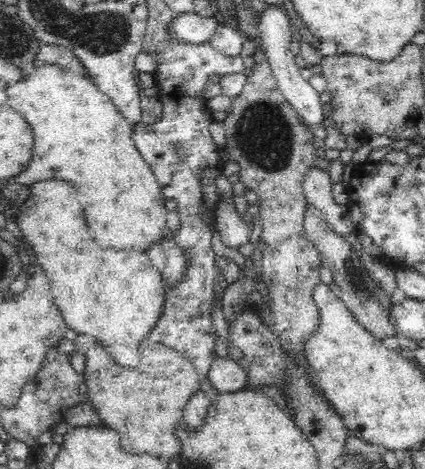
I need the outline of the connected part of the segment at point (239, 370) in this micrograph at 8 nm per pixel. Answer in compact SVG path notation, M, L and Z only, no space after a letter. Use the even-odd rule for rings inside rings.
M214 358L210 366L209 381L217 394L240 392L248 387L245 369L230 358Z

